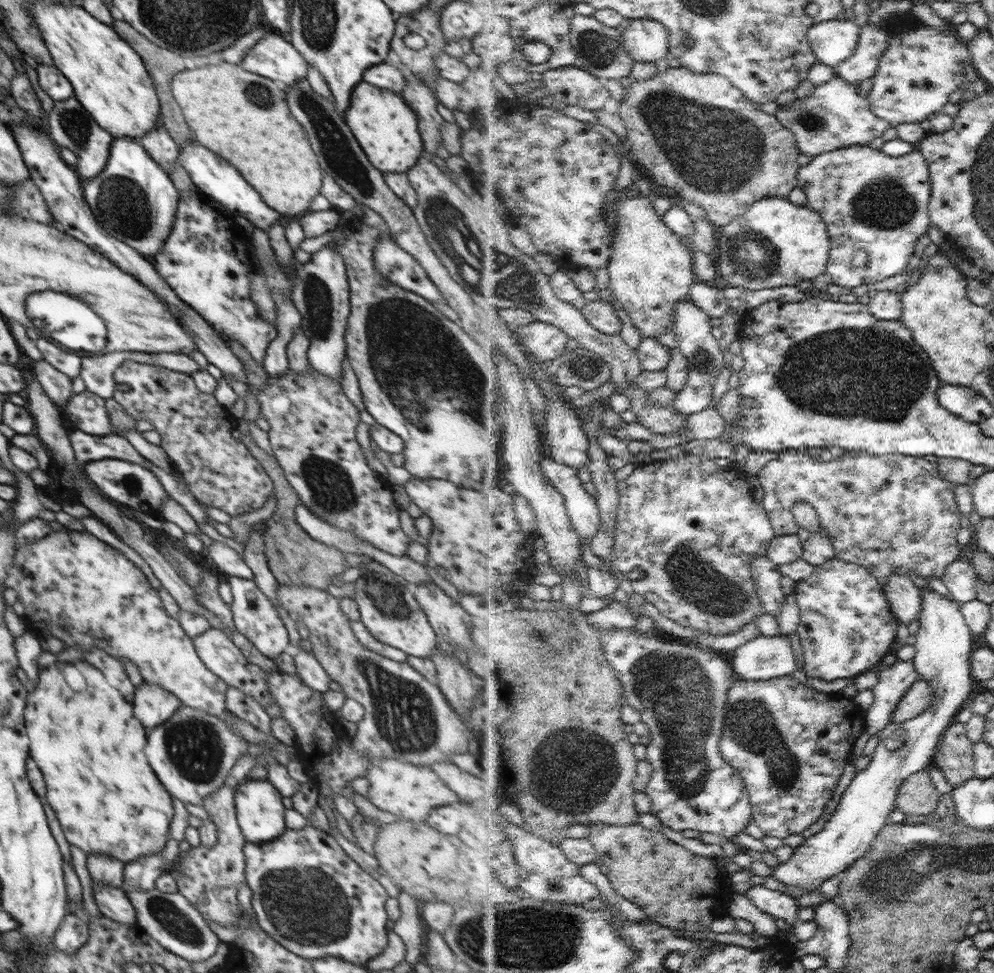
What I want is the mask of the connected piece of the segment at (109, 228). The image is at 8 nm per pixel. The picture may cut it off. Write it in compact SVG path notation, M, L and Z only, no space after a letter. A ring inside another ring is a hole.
M113 139L105 169L95 177L82 181L85 202L94 219L110 235L137 250L141 255L155 256L168 238L176 221L178 190L172 184L168 173L149 157L138 140Z

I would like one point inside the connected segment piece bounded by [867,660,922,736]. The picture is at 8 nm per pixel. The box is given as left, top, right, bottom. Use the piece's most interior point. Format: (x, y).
(896, 681)

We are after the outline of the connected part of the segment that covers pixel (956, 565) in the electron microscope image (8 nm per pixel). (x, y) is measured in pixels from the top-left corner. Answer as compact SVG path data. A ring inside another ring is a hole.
M959 559L948 565L944 576L941 580L950 591L954 601L964 604L976 599L977 591L975 590L978 576L974 566L968 559Z

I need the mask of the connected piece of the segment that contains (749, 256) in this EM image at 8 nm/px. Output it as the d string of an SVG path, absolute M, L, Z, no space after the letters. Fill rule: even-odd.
M768 196L759 200L744 217L740 217L730 226L724 227L718 237L718 275L727 280L729 286L739 286L750 290L778 288L779 286L797 286L804 280L818 278L827 272L831 261L831 231L820 212L810 204L798 206L788 198Z

